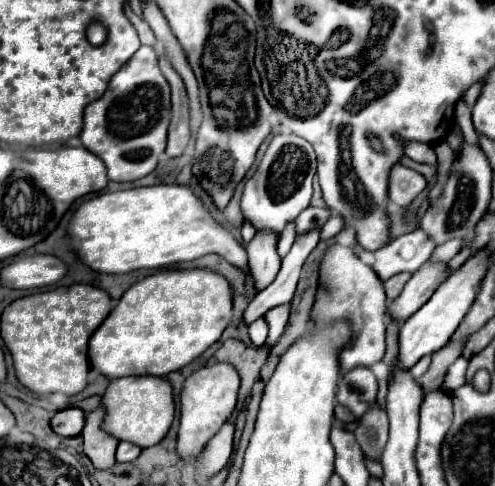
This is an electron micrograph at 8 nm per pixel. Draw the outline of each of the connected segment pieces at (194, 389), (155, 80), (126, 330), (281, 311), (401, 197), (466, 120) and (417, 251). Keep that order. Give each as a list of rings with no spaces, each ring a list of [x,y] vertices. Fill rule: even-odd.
[[[214,364],[204,366],[196,372],[192,372],[180,390],[180,428],[178,428],[178,440],[176,440],[176,452],[178,456],[194,464],[200,456],[202,448],[210,442],[210,438],[222,428],[222,424],[230,418],[236,406],[236,396],[240,388],[240,376],[230,364]]]
[[[142,46],[110,80],[108,90],[102,98],[86,106],[84,112],[84,128],[80,134],[80,140],[84,148],[88,148],[92,154],[104,160],[108,168],[108,178],[116,182],[132,182],[138,178],[148,176],[156,164],[160,154],[166,150],[166,130],[170,124],[170,84],[162,76],[158,58],[154,48]]]
[[[160,270],[132,284],[88,342],[90,368],[104,378],[160,376],[184,368],[212,346],[232,316],[230,284],[210,270]]]
[[[282,304],[282,306],[276,306],[276,308],[270,308],[266,314],[264,314],[264,320],[268,324],[268,338],[266,338],[266,346],[272,348],[278,338],[282,336],[284,332],[284,326],[288,322],[288,314],[290,314],[290,304]]]
[[[397,163],[390,172],[390,200],[402,208],[410,206],[410,202],[426,188],[424,176],[413,169]]]
[[[460,98],[460,100],[456,102],[456,114],[454,114],[456,124],[460,126],[464,138],[470,140],[470,144],[478,144],[478,134],[476,134],[476,130],[474,130],[474,126],[472,126],[470,112],[472,112],[472,110],[470,110],[470,108],[466,106],[466,102]]]
[[[418,228],[410,234],[398,236],[388,246],[374,252],[376,262],[372,264],[380,280],[388,280],[400,272],[416,272],[434,252],[434,242]]]

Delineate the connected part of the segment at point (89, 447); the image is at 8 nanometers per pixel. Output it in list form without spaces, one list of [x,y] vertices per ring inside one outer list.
[[[98,408],[86,416],[86,424],[82,430],[84,438],[84,454],[92,460],[96,470],[106,470],[116,464],[114,452],[118,446],[118,440],[112,438],[110,434],[102,432],[102,420],[104,420],[104,410]]]

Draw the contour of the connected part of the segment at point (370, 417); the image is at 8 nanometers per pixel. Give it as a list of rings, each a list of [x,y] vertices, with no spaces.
[[[374,404],[366,416],[362,416],[360,426],[356,428],[356,440],[364,452],[366,458],[370,460],[378,460],[382,458],[382,450],[386,446],[388,440],[388,416],[384,410],[378,408],[378,404]]]

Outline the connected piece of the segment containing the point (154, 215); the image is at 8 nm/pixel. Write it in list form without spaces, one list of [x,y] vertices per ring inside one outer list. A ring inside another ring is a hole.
[[[160,184],[122,192],[104,192],[80,204],[68,222],[66,234],[82,240],[74,252],[78,260],[94,272],[126,274],[142,268],[168,268],[172,264],[192,262],[212,252],[224,256],[232,266],[242,268],[242,272],[250,272],[246,250],[226,228],[212,220],[188,186]]]

